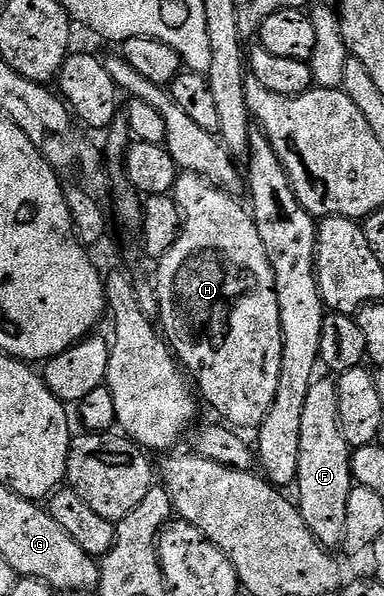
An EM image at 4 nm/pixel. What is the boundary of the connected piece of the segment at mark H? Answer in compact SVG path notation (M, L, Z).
M182 172L173 184L171 196L181 208L181 233L171 251L167 251L155 265L160 328L174 358L187 373L189 368L188 376L197 380L206 403L222 417L220 420L241 431L252 430L261 424L271 407L271 394L279 387L281 374L277 288L273 285L273 268L267 259L263 239L259 239L250 210L246 206L244 209L234 194L224 193L199 175Z

